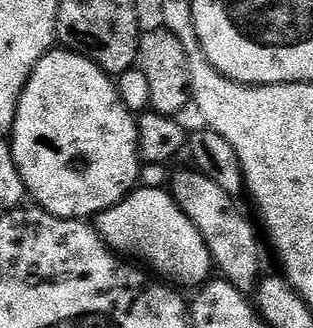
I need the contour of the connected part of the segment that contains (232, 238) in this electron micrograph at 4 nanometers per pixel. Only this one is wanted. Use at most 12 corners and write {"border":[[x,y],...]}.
{"border":[[194,167],[168,185],[215,270],[241,293],[263,276],[255,222]]}

